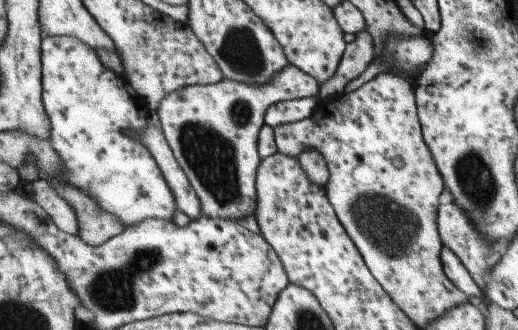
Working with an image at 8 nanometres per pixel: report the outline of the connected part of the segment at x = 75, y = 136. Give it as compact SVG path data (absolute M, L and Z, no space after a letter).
M44 35L42 49L44 107L52 127L49 140L58 151L60 159L64 161L64 171L58 173L60 181L74 185L84 193L90 193L90 197L94 197L98 205L102 205L102 209L114 213L126 228L152 218L162 217L173 221L179 209L177 197L174 197L173 189L170 189L169 181L166 181L161 166L144 141L142 145L124 135L126 129L146 133L152 115L149 102L127 79L108 68L95 49L77 37Z

